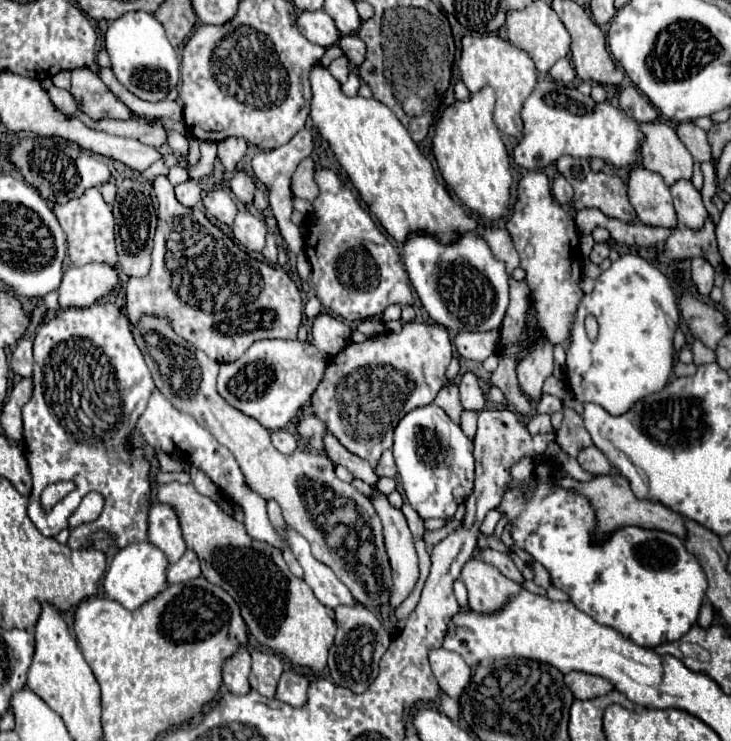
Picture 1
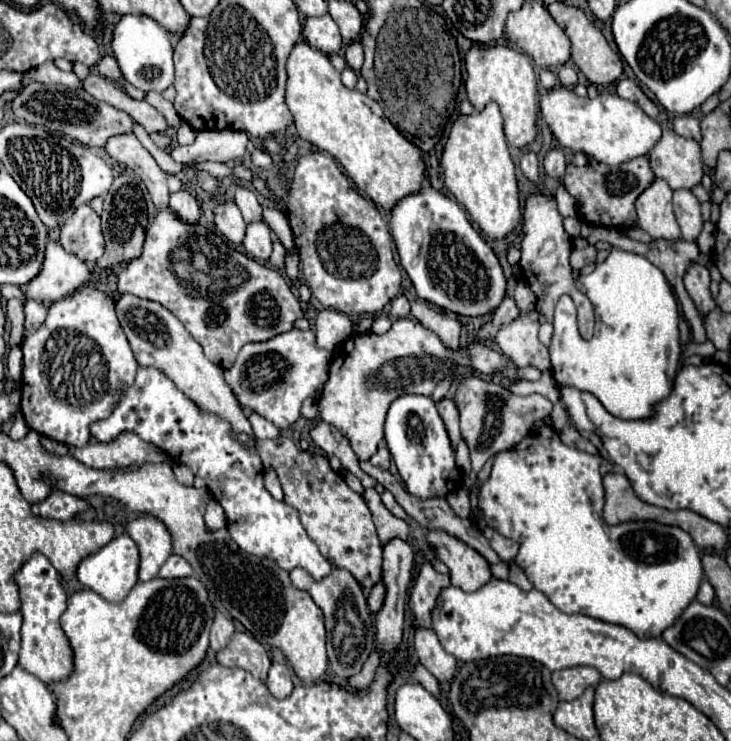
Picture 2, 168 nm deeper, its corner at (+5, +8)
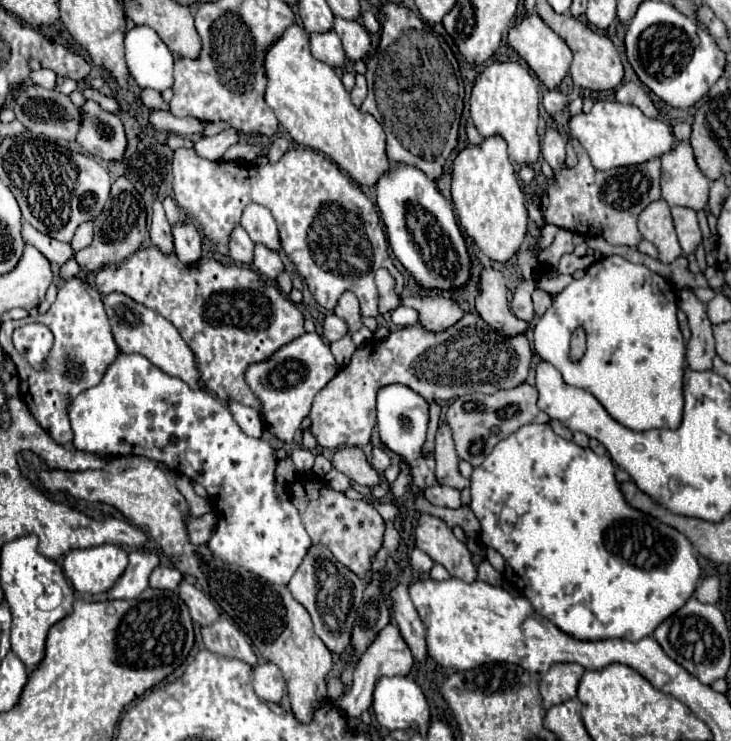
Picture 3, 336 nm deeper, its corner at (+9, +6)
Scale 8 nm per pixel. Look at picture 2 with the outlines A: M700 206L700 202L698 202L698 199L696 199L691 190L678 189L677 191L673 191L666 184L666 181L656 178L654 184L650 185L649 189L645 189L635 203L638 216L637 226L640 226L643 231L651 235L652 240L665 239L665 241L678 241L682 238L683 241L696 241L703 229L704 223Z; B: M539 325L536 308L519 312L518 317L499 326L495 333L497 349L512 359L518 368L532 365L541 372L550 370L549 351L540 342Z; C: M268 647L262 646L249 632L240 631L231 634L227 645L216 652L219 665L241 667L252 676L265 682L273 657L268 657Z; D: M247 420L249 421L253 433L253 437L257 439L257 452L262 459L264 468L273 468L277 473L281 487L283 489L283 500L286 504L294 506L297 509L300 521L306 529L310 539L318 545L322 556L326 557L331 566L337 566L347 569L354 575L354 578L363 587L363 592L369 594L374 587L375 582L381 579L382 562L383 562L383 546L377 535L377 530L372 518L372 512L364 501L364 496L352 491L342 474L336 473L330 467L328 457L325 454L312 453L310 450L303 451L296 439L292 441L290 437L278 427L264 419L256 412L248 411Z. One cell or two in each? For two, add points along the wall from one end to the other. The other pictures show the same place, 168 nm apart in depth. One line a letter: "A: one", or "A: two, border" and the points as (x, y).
A: two, border (673, 191), (672, 209), (681, 237)
B: one
C: one
D: two, border (282, 431), (274, 438), (257, 440)

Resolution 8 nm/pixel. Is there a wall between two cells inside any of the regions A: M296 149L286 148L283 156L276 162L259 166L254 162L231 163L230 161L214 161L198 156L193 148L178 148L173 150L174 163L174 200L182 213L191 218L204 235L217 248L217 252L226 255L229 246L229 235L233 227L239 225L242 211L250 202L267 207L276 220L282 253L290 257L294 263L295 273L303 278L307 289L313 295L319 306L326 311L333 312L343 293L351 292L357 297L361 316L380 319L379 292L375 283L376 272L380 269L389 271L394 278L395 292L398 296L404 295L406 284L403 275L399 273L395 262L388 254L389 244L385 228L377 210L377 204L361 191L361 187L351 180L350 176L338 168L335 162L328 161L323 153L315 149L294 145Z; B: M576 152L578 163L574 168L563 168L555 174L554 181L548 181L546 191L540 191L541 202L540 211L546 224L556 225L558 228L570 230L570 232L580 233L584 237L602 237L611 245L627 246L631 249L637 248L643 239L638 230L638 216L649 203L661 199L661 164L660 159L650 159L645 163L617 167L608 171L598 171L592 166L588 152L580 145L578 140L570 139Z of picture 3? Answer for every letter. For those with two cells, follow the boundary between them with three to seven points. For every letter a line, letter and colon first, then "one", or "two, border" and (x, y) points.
A: one
B: one

